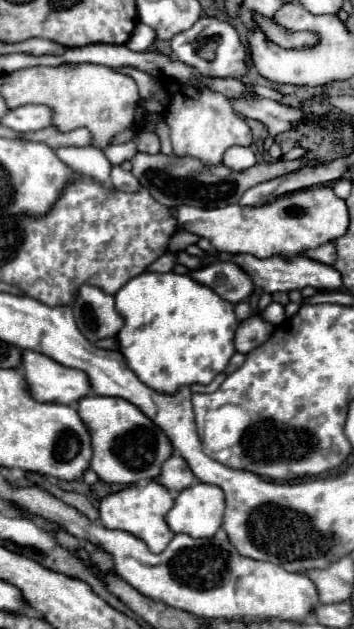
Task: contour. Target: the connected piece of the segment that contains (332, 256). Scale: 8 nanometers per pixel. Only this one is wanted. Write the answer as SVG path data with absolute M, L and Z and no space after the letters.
M327 242L323 246L319 246L317 250L309 250L305 252L305 256L317 260L317 262L323 262L323 264L335 264L337 260L337 252L335 252L335 244L333 242Z

